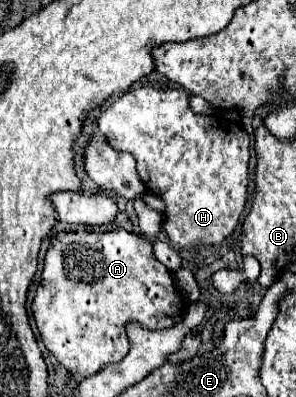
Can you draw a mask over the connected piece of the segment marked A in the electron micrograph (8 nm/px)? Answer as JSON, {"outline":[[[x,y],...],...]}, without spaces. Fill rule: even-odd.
{"outline":[[[123,229],[109,233],[95,231],[67,231],[57,233],[45,255],[45,265],[41,271],[41,287],[37,287],[33,297],[33,317],[41,339],[49,353],[69,369],[77,381],[95,375],[107,363],[121,361],[129,351],[129,339],[125,325],[129,321],[139,321],[147,329],[167,329],[183,319],[187,311],[187,299],[175,285],[171,271],[159,263],[153,255],[151,243]]]}

